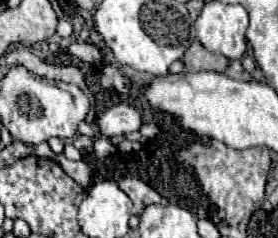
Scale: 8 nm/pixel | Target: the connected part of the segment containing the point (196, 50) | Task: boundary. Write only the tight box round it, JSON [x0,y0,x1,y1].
[182,42,230,72]

